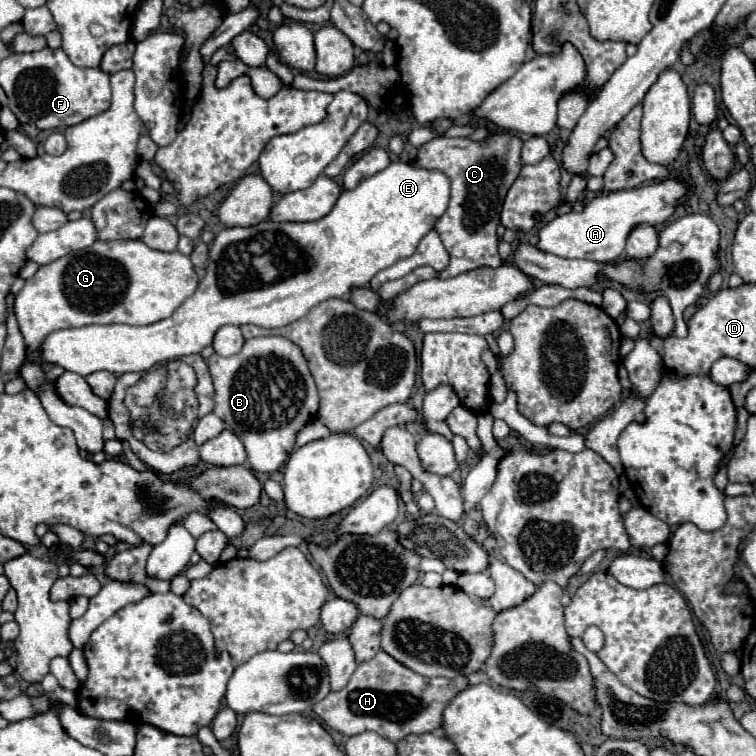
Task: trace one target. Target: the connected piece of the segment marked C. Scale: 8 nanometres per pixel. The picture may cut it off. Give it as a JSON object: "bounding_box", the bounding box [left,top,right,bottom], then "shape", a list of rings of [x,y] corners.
{"bounding_box":[416,133,522,279],"shape":[[[492,133],[488,141],[472,141],[468,137],[436,137],[428,143],[424,143],[418,149],[416,157],[416,167],[424,169],[438,169],[450,177],[452,183],[452,197],[446,213],[436,221],[436,231],[440,233],[440,239],[444,241],[444,247],[450,253],[450,265],[438,273],[440,279],[450,279],[460,273],[478,269],[478,267],[500,267],[504,261],[498,255],[498,237],[496,237],[496,227],[500,223],[500,209],[504,203],[504,197],[512,185],[512,181],[518,177],[522,161],[520,161],[520,149],[522,141],[518,137],[506,135],[506,133]]]}

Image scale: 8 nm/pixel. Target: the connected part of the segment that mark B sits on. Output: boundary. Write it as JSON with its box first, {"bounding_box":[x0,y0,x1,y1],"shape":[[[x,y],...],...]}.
{"bounding_box":[208,337,318,473],"shape":[[[254,337],[232,357],[214,353],[208,369],[216,389],[214,413],[244,443],[250,469],[258,473],[282,469],[298,431],[318,411],[318,391],[300,347],[284,337]]]}

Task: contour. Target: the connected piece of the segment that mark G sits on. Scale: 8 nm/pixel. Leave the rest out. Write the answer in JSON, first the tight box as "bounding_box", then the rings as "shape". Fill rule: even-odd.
{"bounding_box":[14,241,198,351],"shape":[[[96,241],[86,249],[74,251],[44,265],[30,277],[14,297],[14,315],[20,325],[20,333],[26,341],[28,351],[36,351],[44,337],[52,331],[84,327],[92,323],[128,323],[128,325],[150,325],[170,317],[178,305],[188,299],[198,287],[198,275],[192,267],[190,257],[174,251],[154,251],[142,241]]]}

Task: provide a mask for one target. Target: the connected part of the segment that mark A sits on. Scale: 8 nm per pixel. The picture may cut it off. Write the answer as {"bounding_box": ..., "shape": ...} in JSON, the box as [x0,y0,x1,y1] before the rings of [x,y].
{"bounding_box":[538,179,686,261],"shape":[[[666,179],[654,185],[644,185],[636,189],[610,191],[594,197],[584,205],[582,211],[570,211],[556,215],[552,221],[544,223],[538,231],[538,249],[570,259],[592,259],[592,261],[614,261],[624,255],[626,237],[632,231],[632,225],[648,223],[662,225],[666,223],[678,201],[686,195],[686,185],[676,179]]]}

